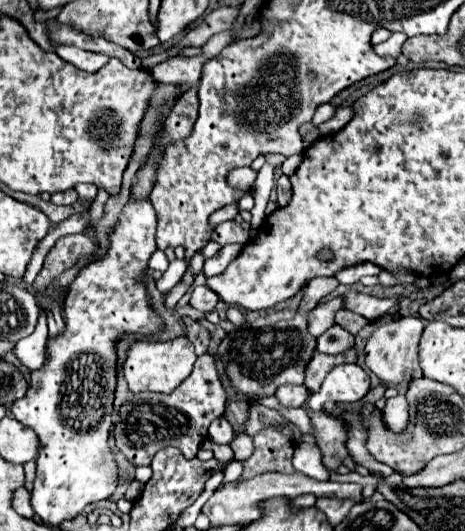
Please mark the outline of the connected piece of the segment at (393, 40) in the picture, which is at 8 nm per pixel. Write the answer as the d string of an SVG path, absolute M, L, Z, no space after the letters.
M392 33L392 37L384 43L378 43L378 45L372 45L374 53L380 55L380 57L398 57L400 55L400 49L402 49L402 43L406 41L408 37L402 35L402 33Z

